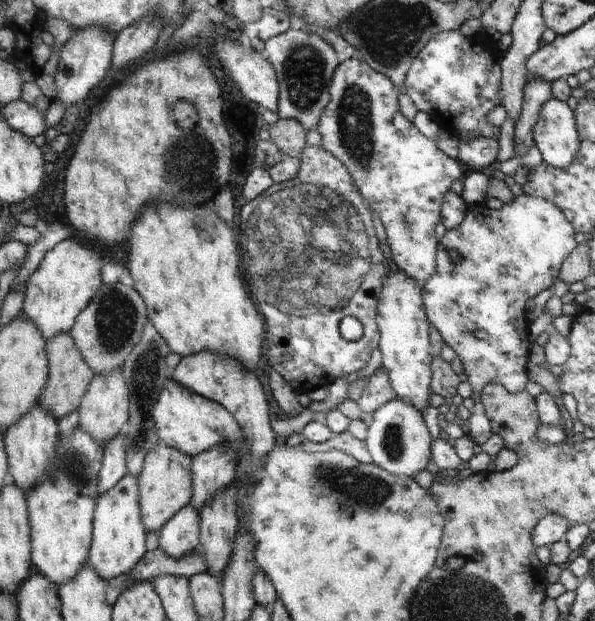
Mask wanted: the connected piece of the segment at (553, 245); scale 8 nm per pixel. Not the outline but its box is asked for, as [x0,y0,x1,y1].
[421,193,577,446]

